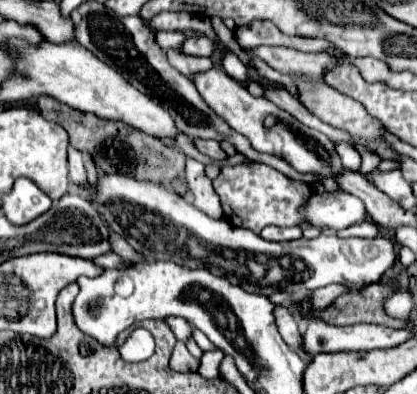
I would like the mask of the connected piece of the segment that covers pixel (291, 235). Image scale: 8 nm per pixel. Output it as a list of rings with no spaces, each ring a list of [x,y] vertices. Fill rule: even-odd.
[[[268,225],[262,233],[260,233],[264,239],[268,241],[292,241],[292,239],[300,239],[302,237],[302,229],[300,227],[274,227],[274,225]]]

